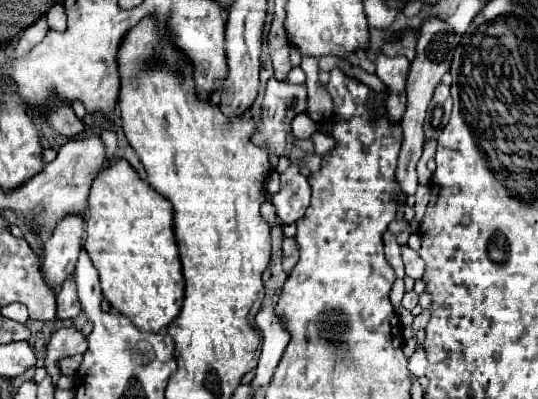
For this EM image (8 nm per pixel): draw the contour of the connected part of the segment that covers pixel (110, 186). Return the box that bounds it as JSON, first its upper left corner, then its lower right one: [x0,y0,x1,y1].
[85,159,185,333]

